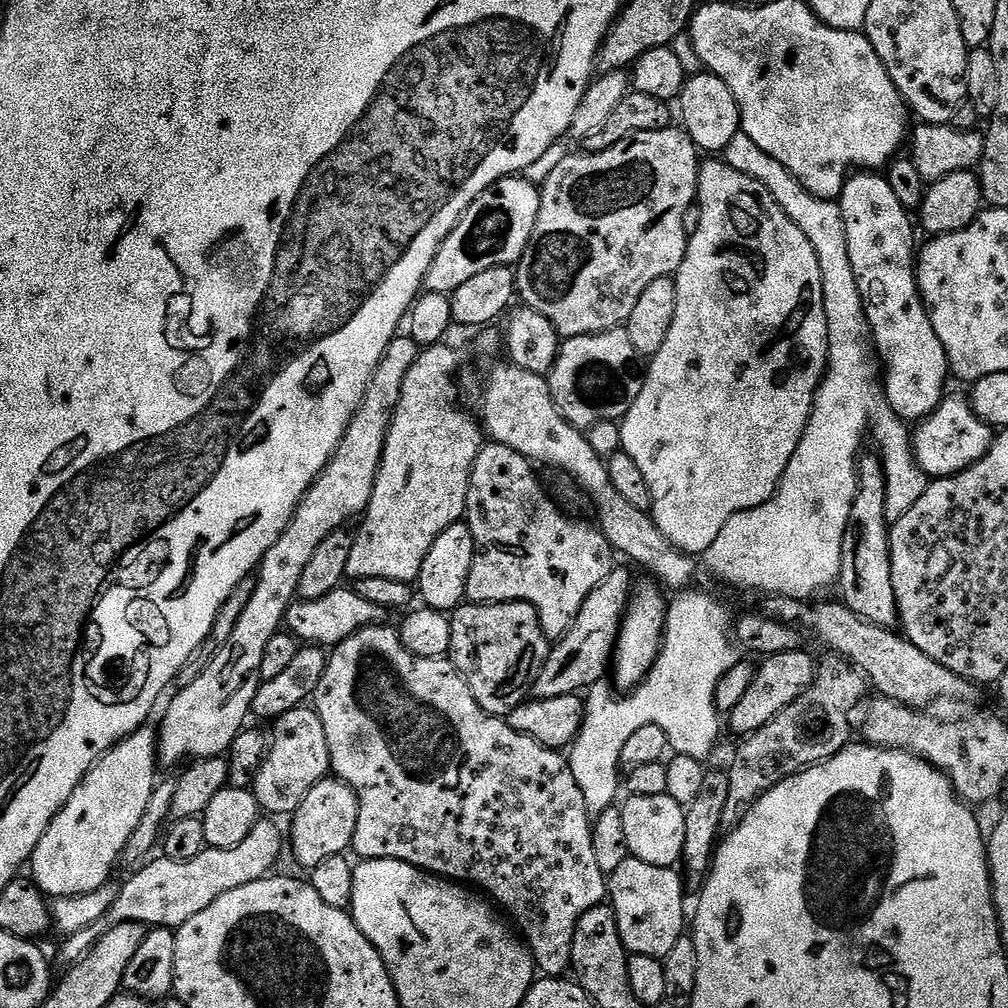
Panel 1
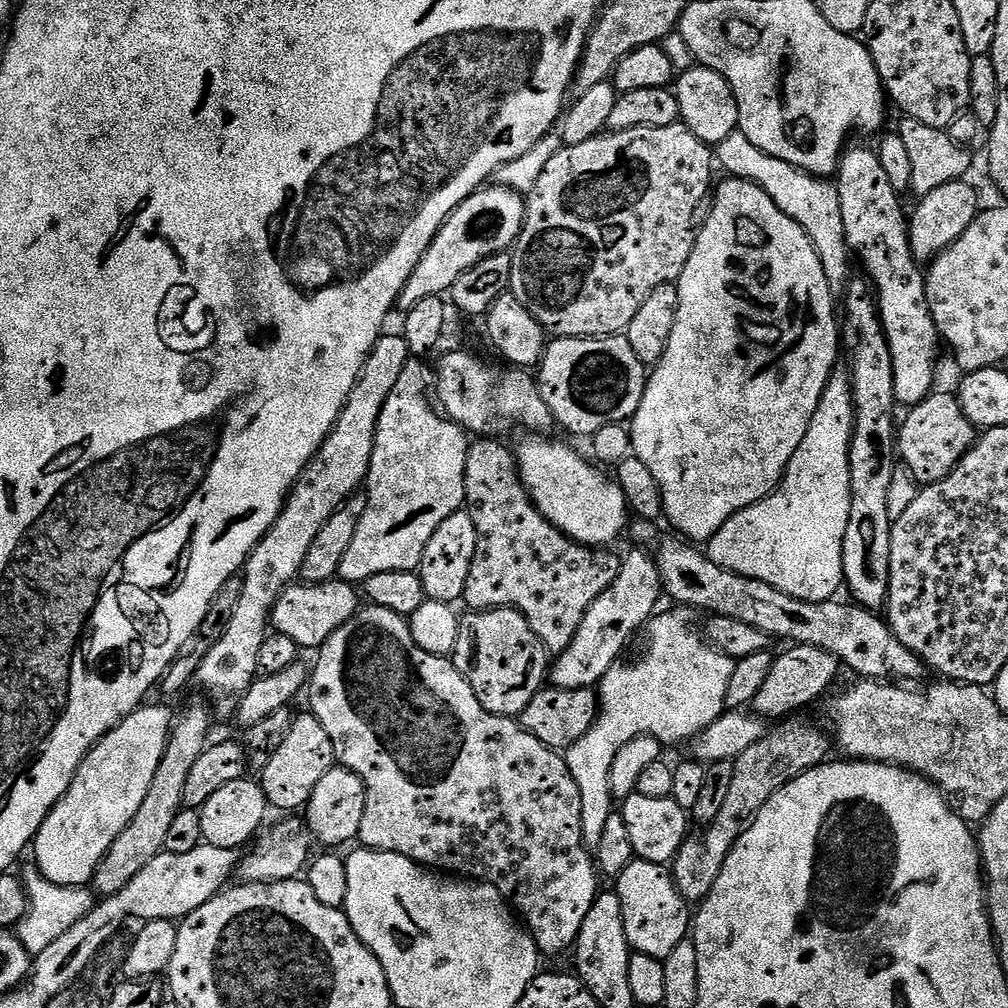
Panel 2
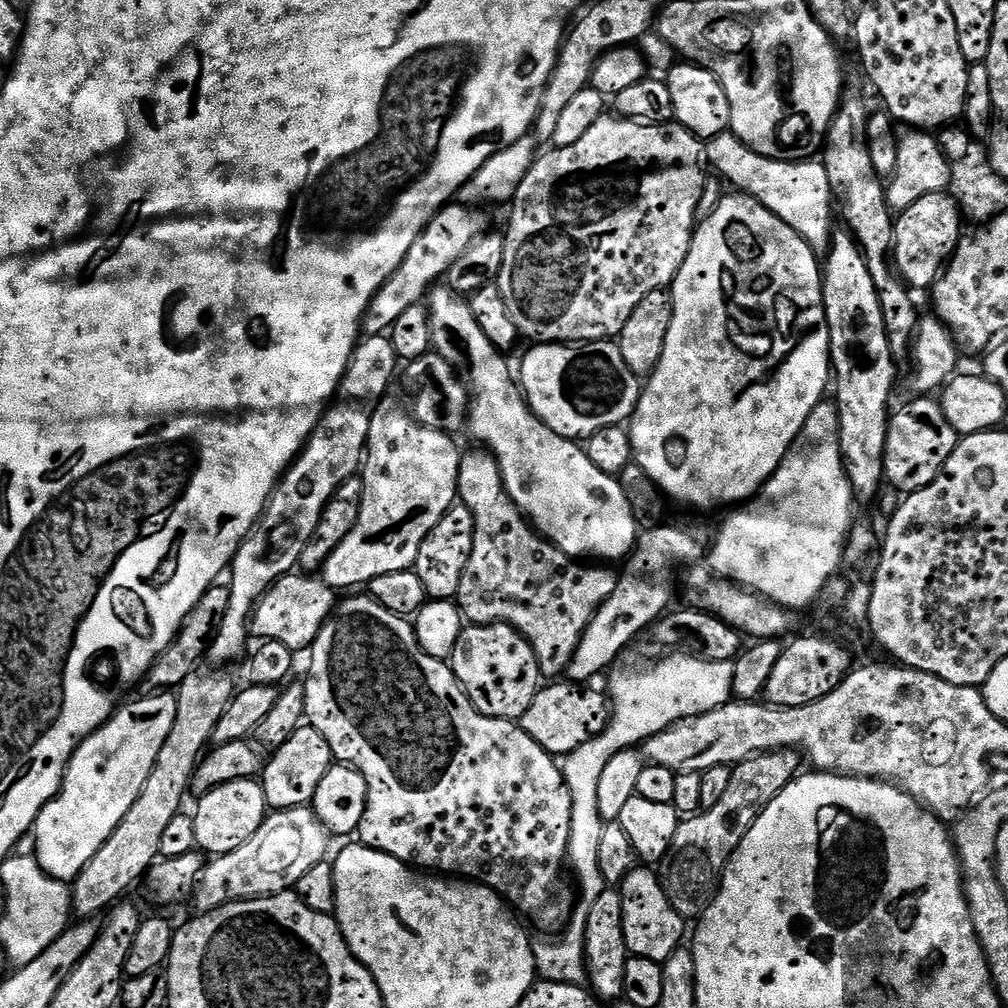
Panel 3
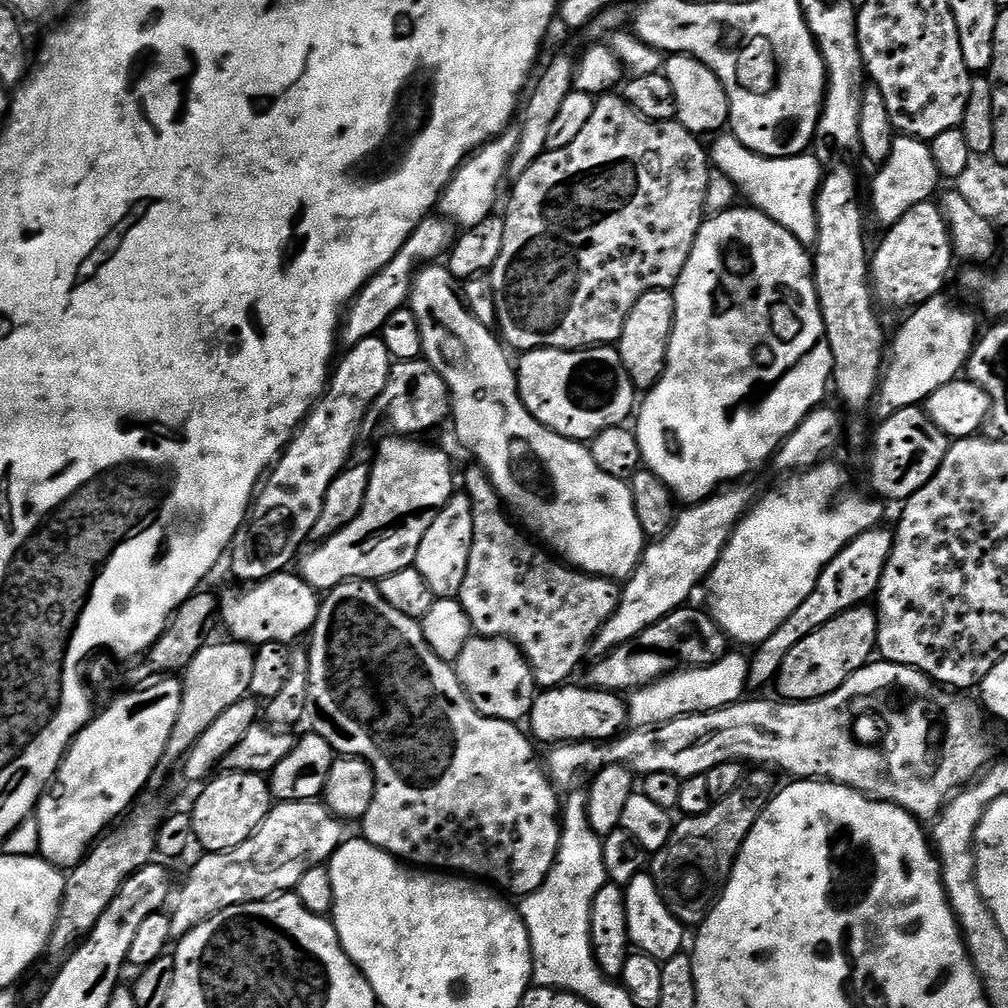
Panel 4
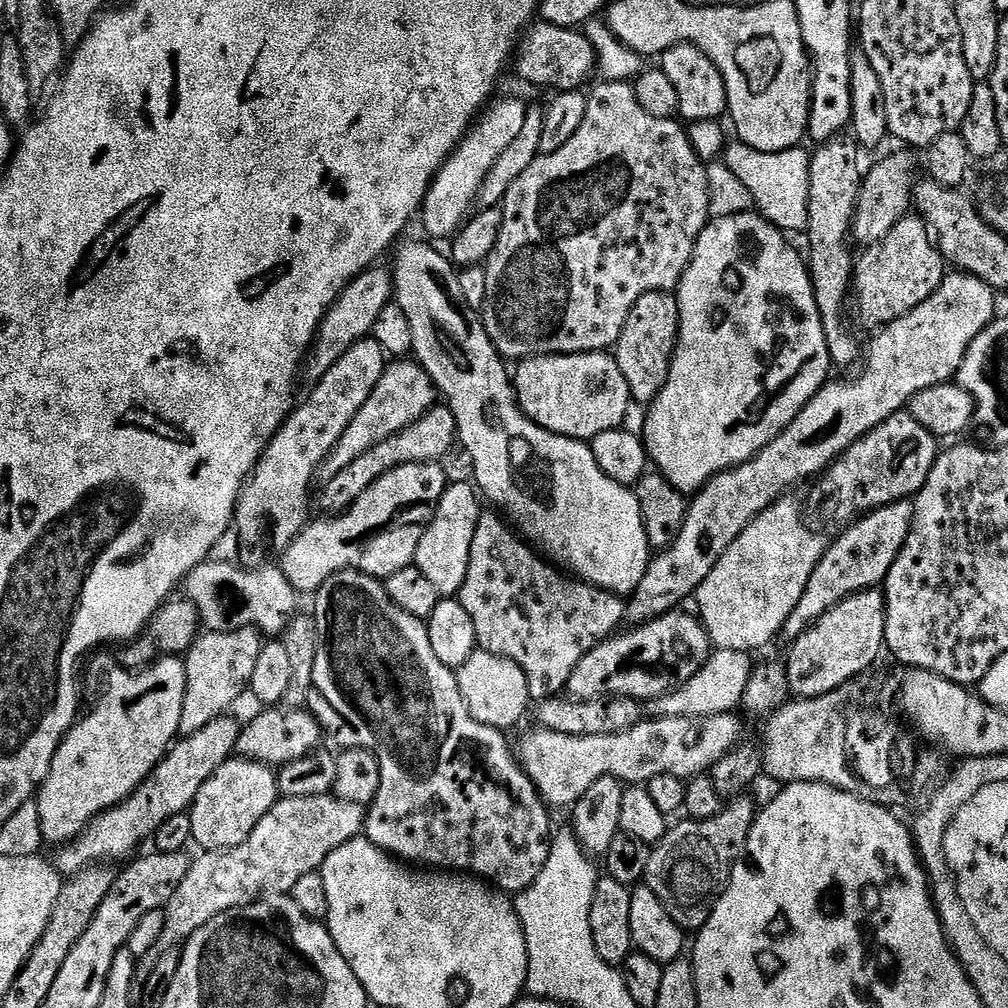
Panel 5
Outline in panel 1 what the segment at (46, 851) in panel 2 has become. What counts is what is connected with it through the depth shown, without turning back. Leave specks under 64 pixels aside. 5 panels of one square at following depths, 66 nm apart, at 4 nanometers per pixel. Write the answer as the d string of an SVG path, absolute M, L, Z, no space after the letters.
M151 727L139 728L122 742L118 742L95 764L82 778L80 785L74 790L70 802L50 822L46 834L42 834L42 842L34 850L30 861L31 879L37 888L48 898L61 896L81 896L98 890L113 879L112 870L116 863L121 863L124 848L130 842L130 834L138 830L138 822L142 822L142 814L146 814L146 806L150 802L150 794L158 783L158 736Z

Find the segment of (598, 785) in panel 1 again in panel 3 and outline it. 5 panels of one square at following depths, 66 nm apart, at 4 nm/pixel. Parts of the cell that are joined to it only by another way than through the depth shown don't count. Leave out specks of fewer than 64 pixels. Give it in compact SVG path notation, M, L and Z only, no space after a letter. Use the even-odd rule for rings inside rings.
M668 654L653 664L656 665L645 672L631 672L628 668L617 667L607 677L609 680L606 695L612 706L612 721L606 726L606 730L602 730L602 734L598 734L598 738L586 742L586 746L578 746L578 750L563 757L564 781L566 786L570 786L572 799L568 864L571 875L573 872L580 883L579 899L581 896L584 901L575 905L571 920L563 929L562 935L556 938L561 940L551 944L548 940L537 939L533 943L532 952L536 955L536 971L540 980L578 985L583 985L588 980L588 962L584 959L584 927L588 905L594 903L598 894L602 894L606 887L602 869L598 866L598 849L606 823L602 814L598 814L598 782L602 778L602 769L606 767L606 762L610 762L614 754L643 745L654 734L674 726L679 720L694 718L702 711L701 705L696 703L700 696L708 692L704 685L705 661L699 656ZM687 700L692 703L689 708L684 705Z

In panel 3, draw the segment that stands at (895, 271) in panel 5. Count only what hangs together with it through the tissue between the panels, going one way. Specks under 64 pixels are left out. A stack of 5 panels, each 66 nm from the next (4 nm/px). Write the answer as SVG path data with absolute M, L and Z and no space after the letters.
M939 192L918 198L914 206L895 217L896 238L890 256L894 261L895 271L909 289L928 290L940 279L940 273L960 244L960 212L962 214L962 208L955 195Z

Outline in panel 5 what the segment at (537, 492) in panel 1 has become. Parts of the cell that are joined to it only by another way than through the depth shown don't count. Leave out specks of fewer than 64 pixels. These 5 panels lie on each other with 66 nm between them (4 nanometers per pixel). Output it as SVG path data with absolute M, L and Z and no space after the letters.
M492 510L481 511L478 518L474 542L470 542L470 566L466 570L466 582L462 582L458 599L462 606L466 606L466 614L470 614L474 621L477 645L485 652L518 662L518 666L522 666L522 674L526 674L532 699L536 702L561 695L568 687L574 666L578 666L578 662L593 646L607 640L626 620L626 600L623 595L607 592L605 588L588 584L579 578L569 578L559 567L549 563L533 545L521 539L509 527L503 515Z

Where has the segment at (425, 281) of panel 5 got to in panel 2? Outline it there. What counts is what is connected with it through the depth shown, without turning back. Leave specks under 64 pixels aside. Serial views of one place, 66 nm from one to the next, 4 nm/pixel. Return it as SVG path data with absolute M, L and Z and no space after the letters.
M532 434L520 445L515 445L514 455L518 465L518 475L524 484L524 489L528 491L528 496L532 500L533 506L549 520L560 532L566 533L571 540L578 544L587 544L588 547L597 550L605 546L612 546L620 535L625 535L626 525L630 520L630 509L628 503L624 501L624 495L620 485L615 479L599 476L587 459L583 460L572 448L567 448L564 444L555 444L552 440L540 440L539 435Z

